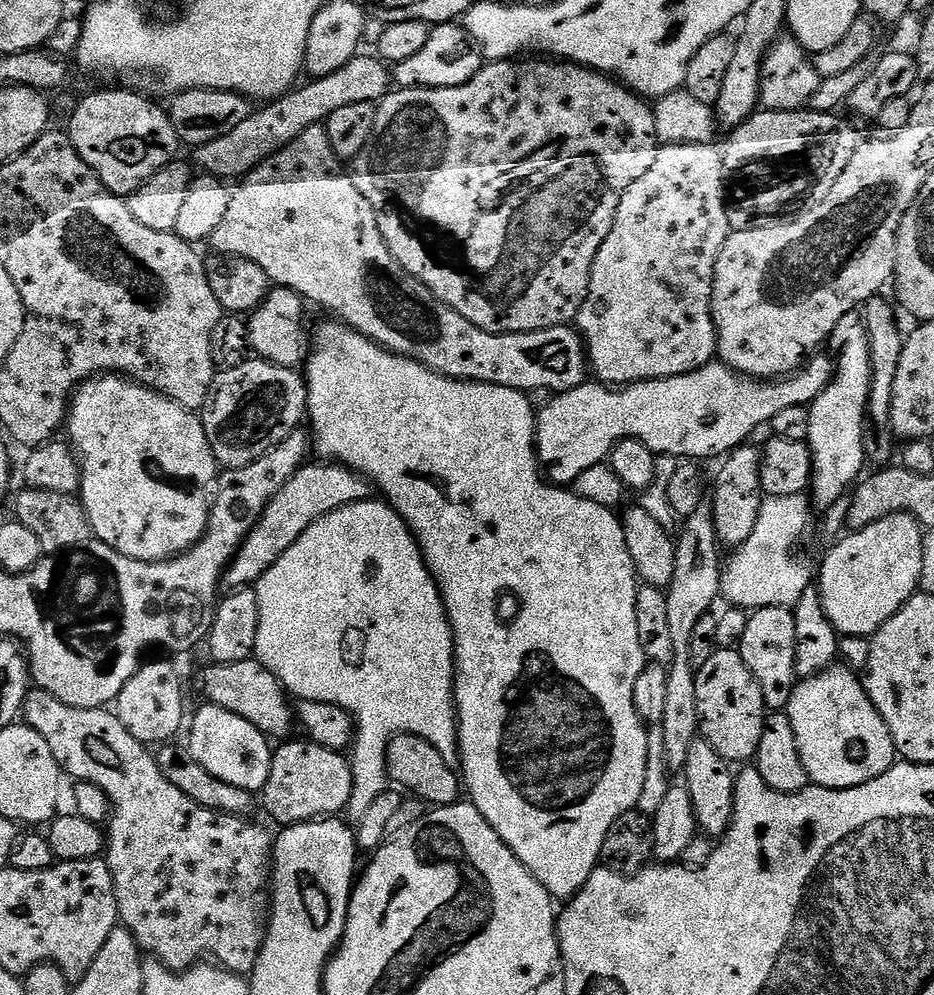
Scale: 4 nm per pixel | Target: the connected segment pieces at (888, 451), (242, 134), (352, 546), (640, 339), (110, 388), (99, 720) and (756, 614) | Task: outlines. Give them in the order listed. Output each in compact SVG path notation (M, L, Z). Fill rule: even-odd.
M881 294L870 298L862 309L863 320L869 336L870 360L872 362L872 386L869 394L868 421L864 444L867 459L876 466L888 466L893 463L892 451L898 448L897 437L892 435L890 412L894 406L894 382L898 379L898 362L902 362L905 333L900 333L900 324L896 321L897 309L893 301ZM892 304L893 308L892 309Z
M358 54L353 60L346 62L342 70L334 70L334 74L309 79L309 84L301 83L283 96L267 101L263 106L257 107L250 114L250 118L246 118L246 122L241 122L226 134L199 145L195 152L197 162L204 167L201 169L207 175L215 176L224 182L243 178L269 156L287 146L291 140L299 138L306 129L327 121L328 116L341 106L350 106L354 102L372 104L383 100L390 91L389 69L385 61L375 55L364 55Z
M369 498L358 502L357 504L347 504L338 510L334 510L330 514L326 514L322 518L318 518L318 522L314 522L304 533L302 538L298 538L298 542L294 542L294 546L290 546L290 550L286 550L286 554L282 554L282 558L278 558L278 562L274 562L274 566L270 566L270 570L266 570L266 574L262 574L262 578L256 581L254 585L258 594L258 642L256 643L255 659L262 662L262 666L266 666L266 670L270 670L270 674L274 674L274 678L278 678L278 682L284 685L285 689L297 701L313 700L314 702L326 702L338 706L342 710L346 710L351 714L354 721L354 743L350 748L350 763L352 765L352 781L354 782L354 790L352 797L346 809L346 816L349 821L358 822L366 815L366 810L370 810L370 806L374 803L374 798L378 798L378 794L382 794L389 787L390 781L387 774L386 752L387 744L396 735L402 733L420 735L436 747L448 764L455 765L458 760L458 725L456 722L456 651L454 650L454 642L452 641L452 626L448 621L448 614L444 609L444 597L440 595L440 585L436 583L432 576L432 571L428 568L428 563L424 560L424 555L420 553L420 545L416 543L416 537L409 530L407 522L391 508L383 499Z
M666 144L657 147L654 162L628 187L622 194L622 202L618 202L618 214L614 218L614 226L610 226L610 234L606 234L606 242L602 242L602 250L598 250L598 258L594 258L594 266L590 274L590 286L586 298L582 302L582 310L574 321L590 357L590 368L599 383L609 386L627 386L643 380L665 380L671 376L681 376L687 372L696 372L700 368L713 363L717 355L716 327L712 317L712 295L714 294L714 270L718 262L718 254L722 254L722 246L726 246L730 229L724 205L724 183L722 182L722 158L720 148L710 144Z
M101 374L93 379L85 380L76 389L68 410L66 421L67 439L71 447L78 453L80 461L80 491L78 499L84 505L88 521L92 526L92 535L99 543L118 550L126 558L135 560L170 560L187 552L203 538L208 530L208 522L212 518L212 501L218 488L218 465L216 456L212 453L210 442L206 438L204 421L195 411L184 408L178 402L161 396L146 384L138 384L135 380L119 374Z
M33 687L29 691L28 697L24 699L23 719L31 728L38 730L42 738L50 745L50 750L54 750L54 758L58 762L61 773L73 776L73 781L94 782L108 795L108 803L111 805L111 819L106 824L106 859L108 869L114 878L114 890L116 891L116 901L120 911L119 923L127 928L128 932L140 943L141 949L149 957L161 960L167 968L173 972L183 972L196 967L205 958L215 962L219 967L237 974L251 973L252 968L258 962L258 956L264 946L264 939L268 933L268 917L270 915L270 881L274 871L274 836L268 833L260 824L255 824L255 819L243 816L232 816L228 812L212 812L206 806L194 802L191 796L182 794L166 774L158 766L155 755L144 745L126 726L121 722L115 711L104 708L75 708L66 706L54 694L46 690Z
M758 608L749 615L746 632L738 650L750 666L758 686L762 686L762 698L767 711L785 711L794 694L796 674L796 614L791 608Z

